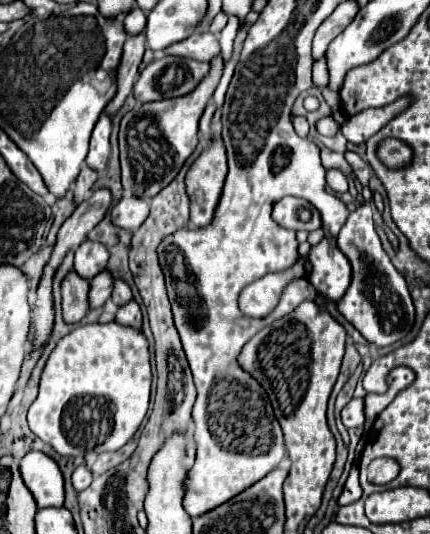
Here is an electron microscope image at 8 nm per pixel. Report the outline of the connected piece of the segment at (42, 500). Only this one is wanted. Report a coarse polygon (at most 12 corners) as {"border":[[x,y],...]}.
{"border":[[29,452],[21,478],[39,508],[63,506],[63,476],[43,452]]}

